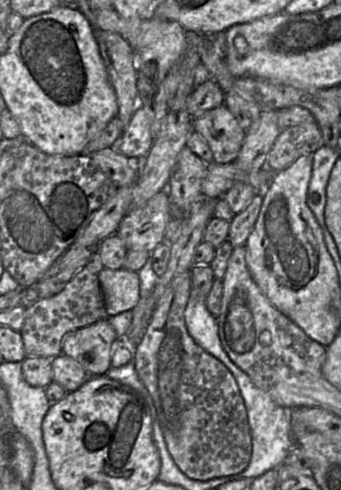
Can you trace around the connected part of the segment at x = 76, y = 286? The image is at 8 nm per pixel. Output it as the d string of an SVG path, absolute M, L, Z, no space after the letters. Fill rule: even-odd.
M86 267L80 269L56 295L28 306L24 323L19 331L27 357L55 358L62 354L61 342L70 331L89 326L107 316L98 276Z

